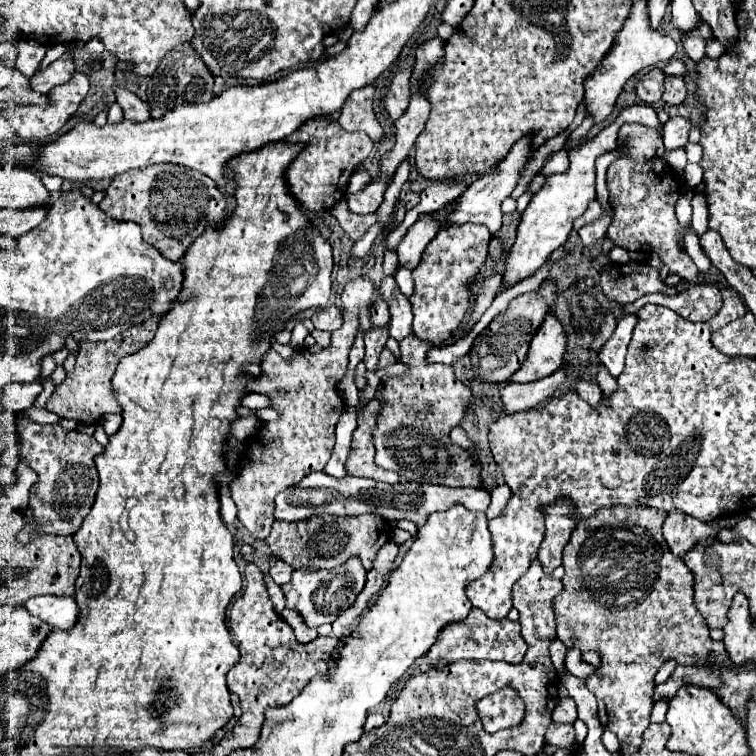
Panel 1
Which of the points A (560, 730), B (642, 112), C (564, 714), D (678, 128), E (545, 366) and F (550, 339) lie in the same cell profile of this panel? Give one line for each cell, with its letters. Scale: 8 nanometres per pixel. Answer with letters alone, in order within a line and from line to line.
A
B
C
D
E F

